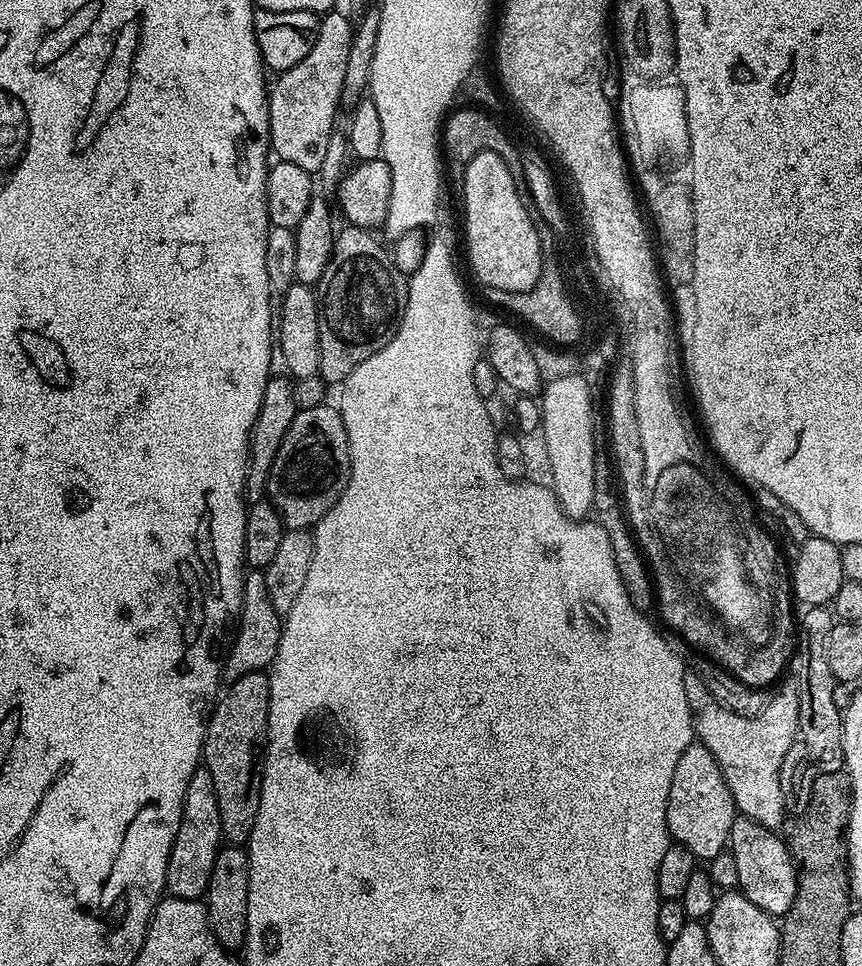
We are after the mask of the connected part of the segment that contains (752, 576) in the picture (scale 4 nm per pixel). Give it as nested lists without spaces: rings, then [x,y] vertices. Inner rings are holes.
[[[729,479],[721,484],[716,502],[706,506],[696,500],[698,498],[663,503],[662,511],[655,505],[649,506],[648,528],[644,528],[644,532],[648,532],[645,548],[652,548],[652,553],[646,559],[654,581],[654,596],[665,622],[680,632],[686,643],[701,648],[705,657],[711,658],[742,683],[752,688],[768,688],[785,675],[793,655],[794,597],[789,577],[785,569],[784,572],[780,569],[781,553],[777,541],[770,532],[768,537],[767,530],[756,521],[753,501],[751,504],[747,494],[739,488],[741,485],[735,483]]]

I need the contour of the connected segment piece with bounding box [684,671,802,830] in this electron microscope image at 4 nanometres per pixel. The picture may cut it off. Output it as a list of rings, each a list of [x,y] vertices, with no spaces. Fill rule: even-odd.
[[[688,671],[684,673],[684,681],[695,739],[704,744],[710,754],[714,754],[724,772],[726,786],[730,786],[737,813],[767,828],[779,829],[779,824],[783,825],[786,820],[780,781],[782,758],[786,758],[786,750],[790,750],[790,746],[798,740],[801,693],[784,692],[784,696],[780,696],[768,712],[762,710],[756,716],[743,716],[720,704],[708,691],[707,685],[696,680],[696,676]]]

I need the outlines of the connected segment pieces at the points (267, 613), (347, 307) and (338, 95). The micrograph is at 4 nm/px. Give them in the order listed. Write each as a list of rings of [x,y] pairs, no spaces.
[[[249,571],[244,578],[244,597],[238,623],[234,628],[236,641],[233,642],[229,652],[227,649],[222,660],[223,679],[231,682],[242,678],[242,674],[265,671],[278,654],[281,627],[282,614],[274,608],[274,602],[270,600],[270,590],[267,589],[263,571]]]
[[[344,226],[335,233],[332,260],[325,268],[324,276],[318,283],[318,299],[320,302],[320,349],[322,362],[319,377],[325,385],[343,385],[349,376],[370,354],[378,354],[390,342],[400,324],[400,318],[406,310],[408,301],[409,277],[396,267],[393,257],[375,240],[373,233],[367,228]]]
[[[332,10],[320,16],[320,29],[316,35],[314,46],[310,46],[310,54],[298,62],[290,70],[279,73],[275,77],[276,85],[271,85],[268,93],[268,139],[273,153],[286,162],[294,162],[294,166],[302,166],[302,170],[319,173],[322,161],[326,158],[326,150],[330,146],[330,138],[336,124],[336,111],[342,108],[344,83],[346,82],[346,61],[350,55],[350,42],[354,31],[353,21],[348,21],[340,10]]]

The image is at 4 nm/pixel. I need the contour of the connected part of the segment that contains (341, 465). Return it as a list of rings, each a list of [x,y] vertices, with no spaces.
[[[325,402],[313,408],[301,408],[294,422],[282,438],[278,458],[274,458],[272,473],[268,476],[267,499],[284,518],[285,529],[311,529],[338,502],[346,490],[352,473],[352,455],[348,445],[346,426],[339,407]]]

